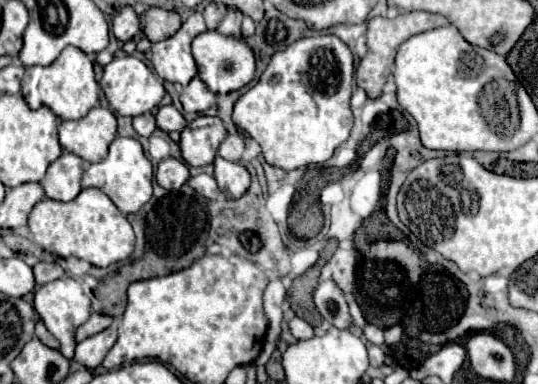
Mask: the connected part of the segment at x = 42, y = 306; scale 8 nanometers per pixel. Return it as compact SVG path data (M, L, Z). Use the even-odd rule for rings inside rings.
M69 276L65 278L59 278L59 280L53 280L51 284L45 284L45 286L39 286L35 290L35 312L39 314L39 318L43 320L43 324L47 326L47 330L59 340L61 344L61 352L65 358L73 358L75 354L75 330L91 316L91 300L85 296L83 288L81 288L81 282L79 280L73 280Z

